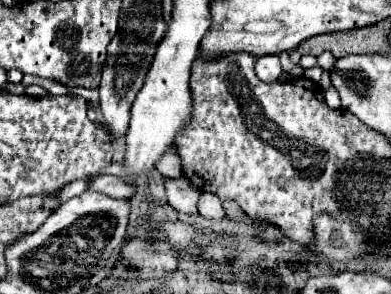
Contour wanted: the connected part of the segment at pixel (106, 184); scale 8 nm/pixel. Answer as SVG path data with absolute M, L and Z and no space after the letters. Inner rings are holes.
M97 175L97 177L93 177L87 183L87 191L89 189L93 189L97 193L105 193L105 195L115 197L115 199L129 199L133 195L133 185L119 179L119 177L113 177L113 175Z

